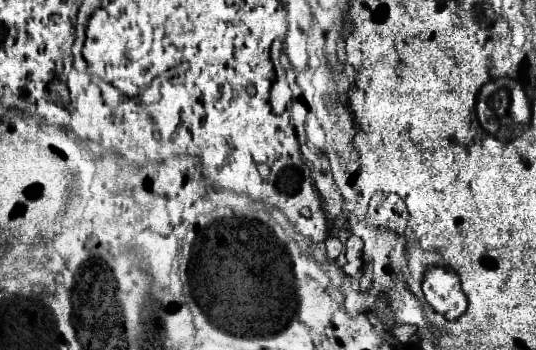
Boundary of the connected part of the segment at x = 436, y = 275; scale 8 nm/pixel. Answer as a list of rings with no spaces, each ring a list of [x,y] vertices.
[[[428,268],[422,292],[426,302],[448,320],[456,320],[466,312],[466,296],[460,288],[456,272],[446,272],[444,268]]]

